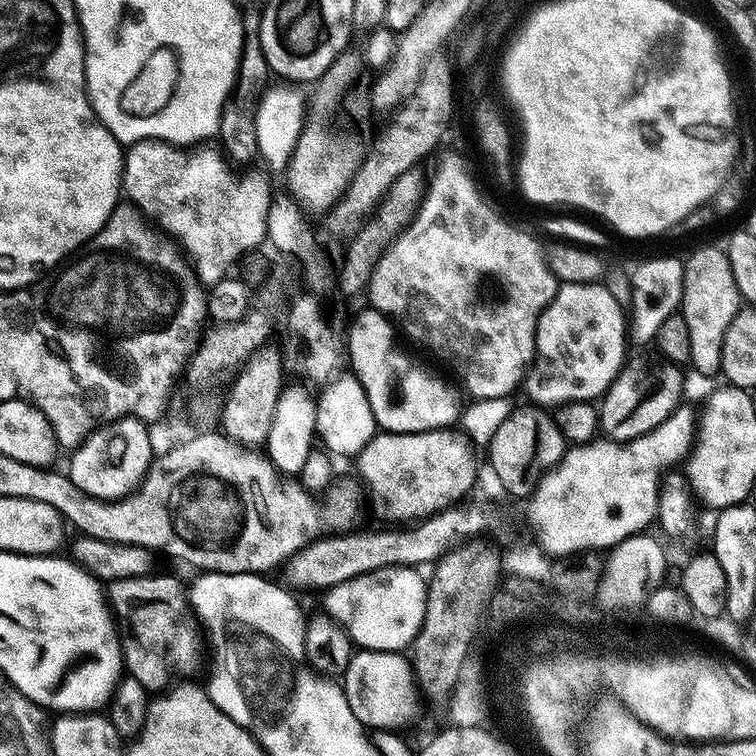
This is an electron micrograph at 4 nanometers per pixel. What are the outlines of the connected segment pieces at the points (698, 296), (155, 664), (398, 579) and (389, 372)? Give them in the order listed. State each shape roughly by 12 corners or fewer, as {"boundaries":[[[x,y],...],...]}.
{"boundaries":[[[723,247],[684,260],[691,366],[717,375],[742,307]],[[172,576],[113,580],[127,675],[152,694],[200,664]],[[379,568],[323,593],[357,649],[403,653],[416,572]],[[364,306],[346,331],[351,375],[377,429],[449,429],[462,411],[442,377],[396,348]]]}

